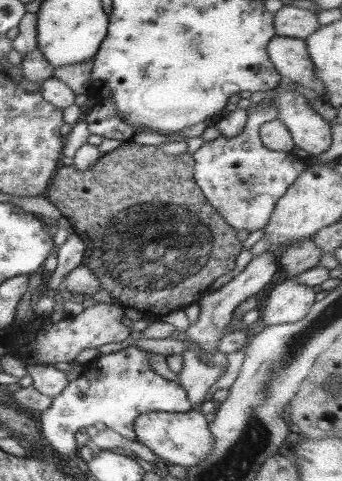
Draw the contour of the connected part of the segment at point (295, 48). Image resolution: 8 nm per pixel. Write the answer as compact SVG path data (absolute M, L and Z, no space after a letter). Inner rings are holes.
M275 36L267 45L267 54L281 77L294 84L310 87L325 97L324 87L315 78L315 66L309 58L304 40Z

